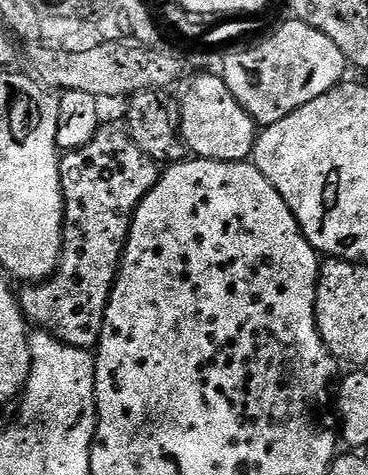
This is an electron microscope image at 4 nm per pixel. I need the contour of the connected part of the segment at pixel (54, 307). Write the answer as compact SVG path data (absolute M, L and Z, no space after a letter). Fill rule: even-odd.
M100 124L99 129L84 146L62 154L59 163L59 174L61 175L63 203L65 206L65 236L63 239L63 253L59 257L59 268L46 281L28 284L24 288L27 290L24 293L20 292L18 294L19 306L23 309L24 317L27 318L32 326L47 329L57 339L61 339L73 347L81 347L82 349L94 350L98 346L99 338L103 335L103 315L107 312L107 305L111 301L111 292L115 286L115 278L118 277L123 263L123 249L127 246L127 236L131 230L131 221L135 218L135 209L145 199L145 195L149 195L149 191L153 191L153 187L158 183L161 176L160 162L153 160L149 155L145 155L145 151L137 145L128 133L128 130L122 124L119 125Z

